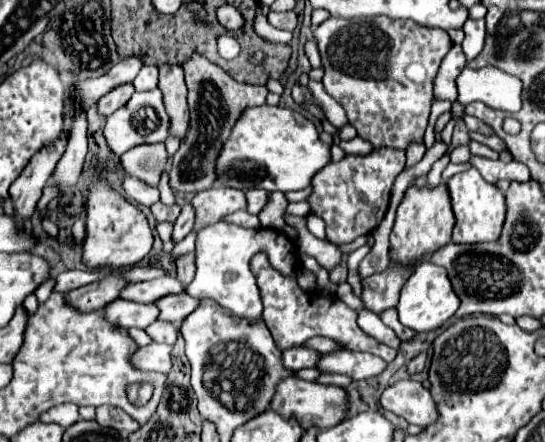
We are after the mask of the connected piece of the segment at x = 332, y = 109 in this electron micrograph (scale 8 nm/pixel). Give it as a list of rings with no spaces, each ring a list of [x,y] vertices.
[[[310,81],[310,83],[308,83],[308,89],[310,89],[312,97],[318,101],[318,105],[324,109],[326,119],[328,119],[334,127],[342,127],[342,125],[348,123],[344,109],[340,107],[340,103],[336,103],[336,101],[324,91],[322,83],[318,83],[318,81]]]

